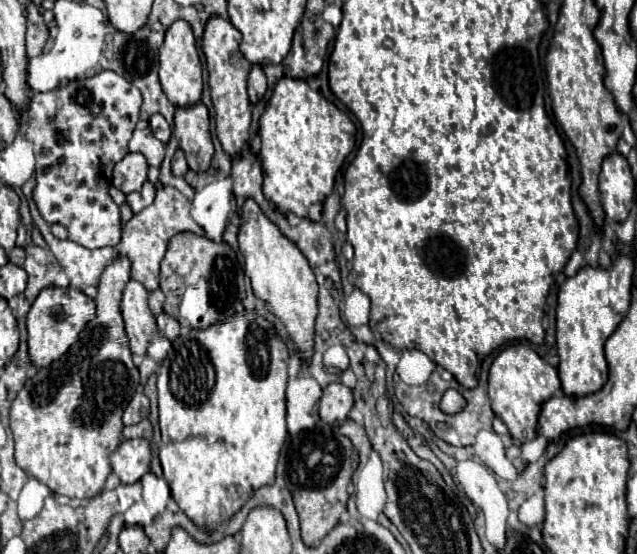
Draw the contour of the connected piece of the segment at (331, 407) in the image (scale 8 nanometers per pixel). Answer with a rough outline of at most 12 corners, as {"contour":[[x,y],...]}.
{"contour":[[341,382],[323,390],[319,416],[341,426],[351,412],[353,392]]}

